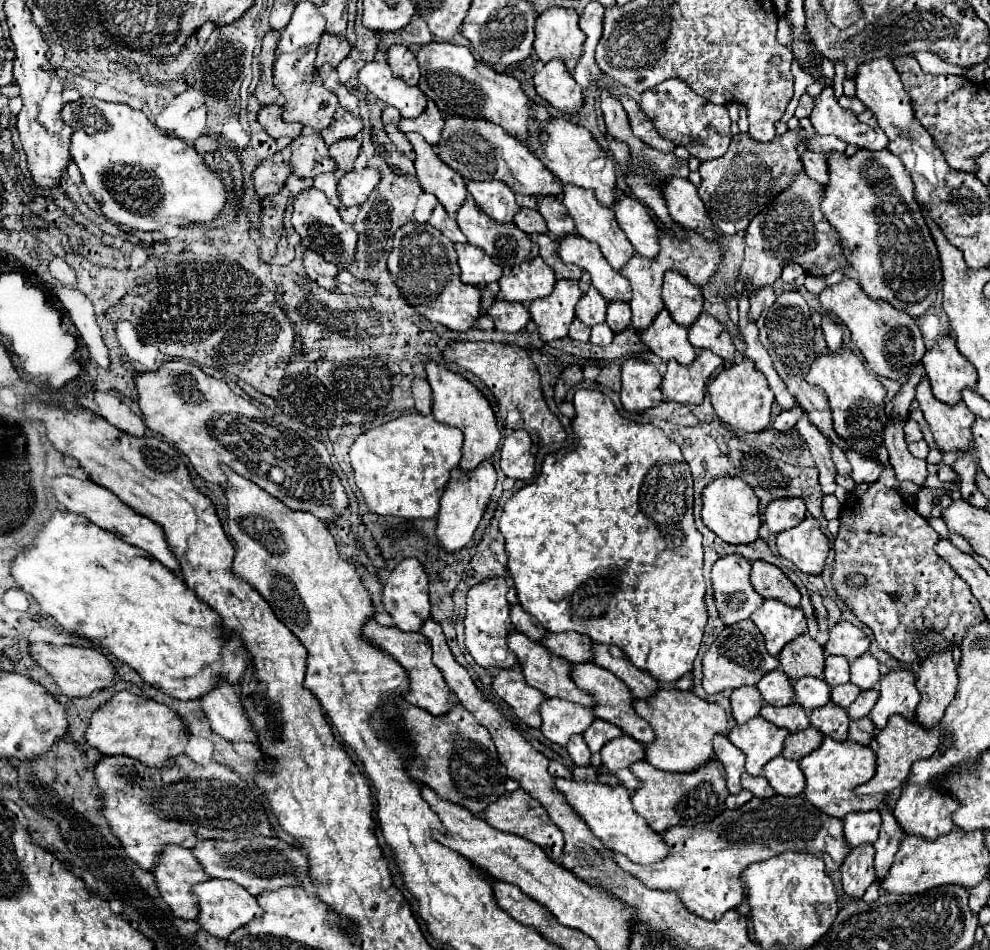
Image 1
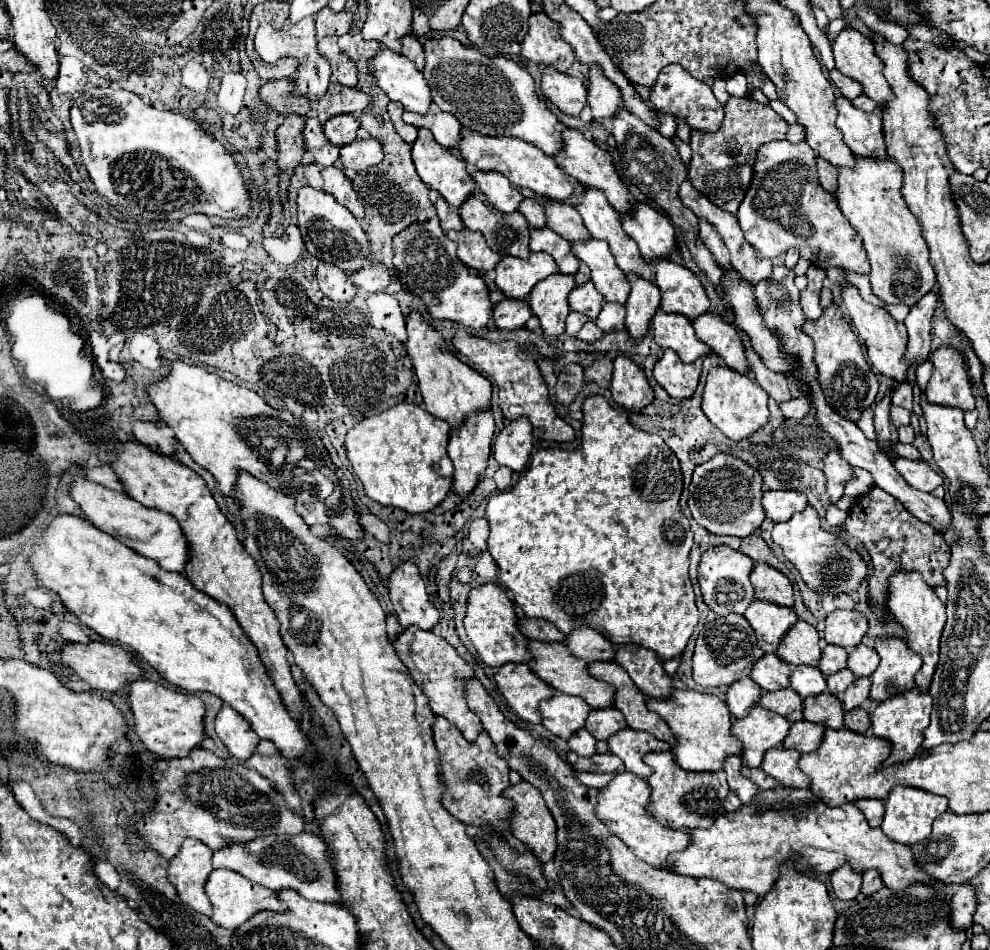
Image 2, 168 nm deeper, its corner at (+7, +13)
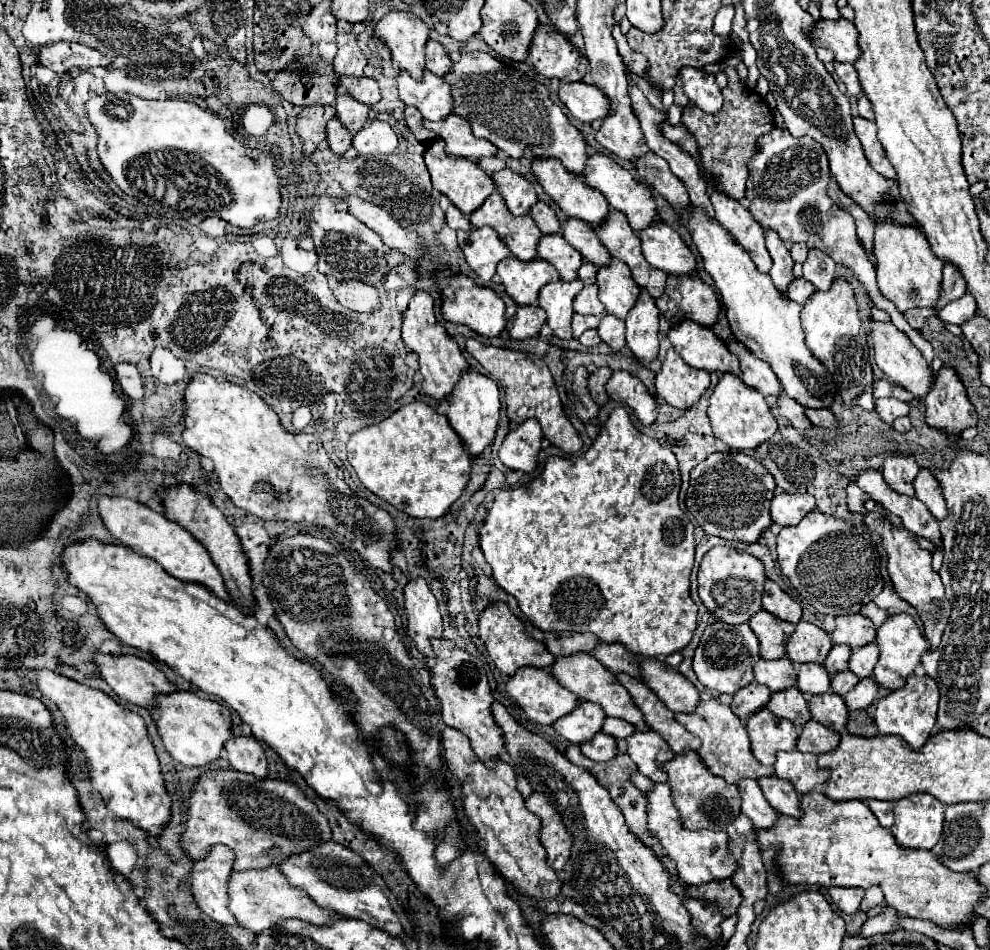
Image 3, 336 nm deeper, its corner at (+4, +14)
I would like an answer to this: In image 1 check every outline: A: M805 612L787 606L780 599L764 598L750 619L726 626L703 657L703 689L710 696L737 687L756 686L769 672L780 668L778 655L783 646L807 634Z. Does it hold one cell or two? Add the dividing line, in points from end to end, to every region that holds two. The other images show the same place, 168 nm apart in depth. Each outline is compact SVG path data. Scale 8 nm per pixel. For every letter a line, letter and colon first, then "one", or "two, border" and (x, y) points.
A: two, border (750, 618), (762, 634), (765, 648), (771, 654), (777, 656)

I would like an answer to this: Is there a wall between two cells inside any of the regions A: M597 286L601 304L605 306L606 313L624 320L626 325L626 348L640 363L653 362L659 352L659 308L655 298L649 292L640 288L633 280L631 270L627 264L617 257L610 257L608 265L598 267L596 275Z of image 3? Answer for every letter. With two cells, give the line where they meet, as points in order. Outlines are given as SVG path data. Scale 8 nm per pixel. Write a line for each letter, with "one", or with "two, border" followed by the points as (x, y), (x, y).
A: two, border (640, 288), (634, 304), (626, 313), (624, 319)

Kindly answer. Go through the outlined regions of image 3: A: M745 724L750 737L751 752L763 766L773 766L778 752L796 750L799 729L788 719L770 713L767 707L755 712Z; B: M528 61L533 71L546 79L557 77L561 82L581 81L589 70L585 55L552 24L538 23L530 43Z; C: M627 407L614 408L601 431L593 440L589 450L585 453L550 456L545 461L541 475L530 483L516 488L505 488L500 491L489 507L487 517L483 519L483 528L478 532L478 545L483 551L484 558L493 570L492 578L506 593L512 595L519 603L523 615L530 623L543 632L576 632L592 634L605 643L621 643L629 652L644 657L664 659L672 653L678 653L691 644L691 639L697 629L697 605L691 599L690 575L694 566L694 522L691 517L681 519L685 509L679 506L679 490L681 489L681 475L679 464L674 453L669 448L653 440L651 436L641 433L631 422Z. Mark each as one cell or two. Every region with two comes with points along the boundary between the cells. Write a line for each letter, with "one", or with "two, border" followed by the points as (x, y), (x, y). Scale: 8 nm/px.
A: one
B: one
C: one

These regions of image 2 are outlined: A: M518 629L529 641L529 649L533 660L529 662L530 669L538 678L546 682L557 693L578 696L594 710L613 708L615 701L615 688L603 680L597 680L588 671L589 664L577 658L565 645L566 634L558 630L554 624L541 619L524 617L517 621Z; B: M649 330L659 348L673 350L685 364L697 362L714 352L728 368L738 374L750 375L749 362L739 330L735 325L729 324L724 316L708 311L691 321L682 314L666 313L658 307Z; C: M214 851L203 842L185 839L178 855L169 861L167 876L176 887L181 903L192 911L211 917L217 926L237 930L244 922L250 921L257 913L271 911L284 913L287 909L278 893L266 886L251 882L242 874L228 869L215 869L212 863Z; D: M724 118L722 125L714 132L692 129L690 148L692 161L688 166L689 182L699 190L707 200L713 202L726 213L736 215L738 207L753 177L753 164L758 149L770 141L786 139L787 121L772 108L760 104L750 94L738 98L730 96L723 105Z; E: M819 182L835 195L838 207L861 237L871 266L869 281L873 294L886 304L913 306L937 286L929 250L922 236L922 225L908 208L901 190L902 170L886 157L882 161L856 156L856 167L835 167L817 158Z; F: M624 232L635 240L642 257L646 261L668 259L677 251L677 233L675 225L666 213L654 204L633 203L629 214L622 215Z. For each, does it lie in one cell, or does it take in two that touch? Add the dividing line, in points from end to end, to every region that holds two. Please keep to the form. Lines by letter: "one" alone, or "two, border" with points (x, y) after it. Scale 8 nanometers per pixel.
A: two, border (529, 641), (547, 642), (564, 643)
B: two, border (692, 321), (693, 330), (713, 351)
C: two, border (214, 868), (204, 884), (205, 893), (212, 907), (211, 917)
D: one
E: two, border (837, 167), (838, 177), (835, 195)
F: one

